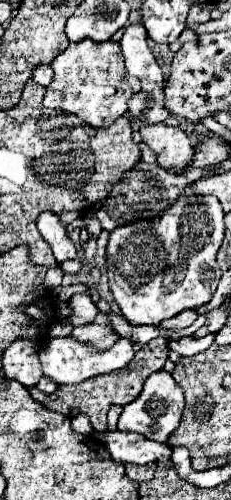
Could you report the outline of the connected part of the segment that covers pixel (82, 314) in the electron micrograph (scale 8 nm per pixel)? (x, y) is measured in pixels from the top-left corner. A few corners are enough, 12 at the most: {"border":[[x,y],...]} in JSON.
{"border":[[86,293],[67,300],[71,314],[65,318],[73,328],[93,324],[97,306]]}

